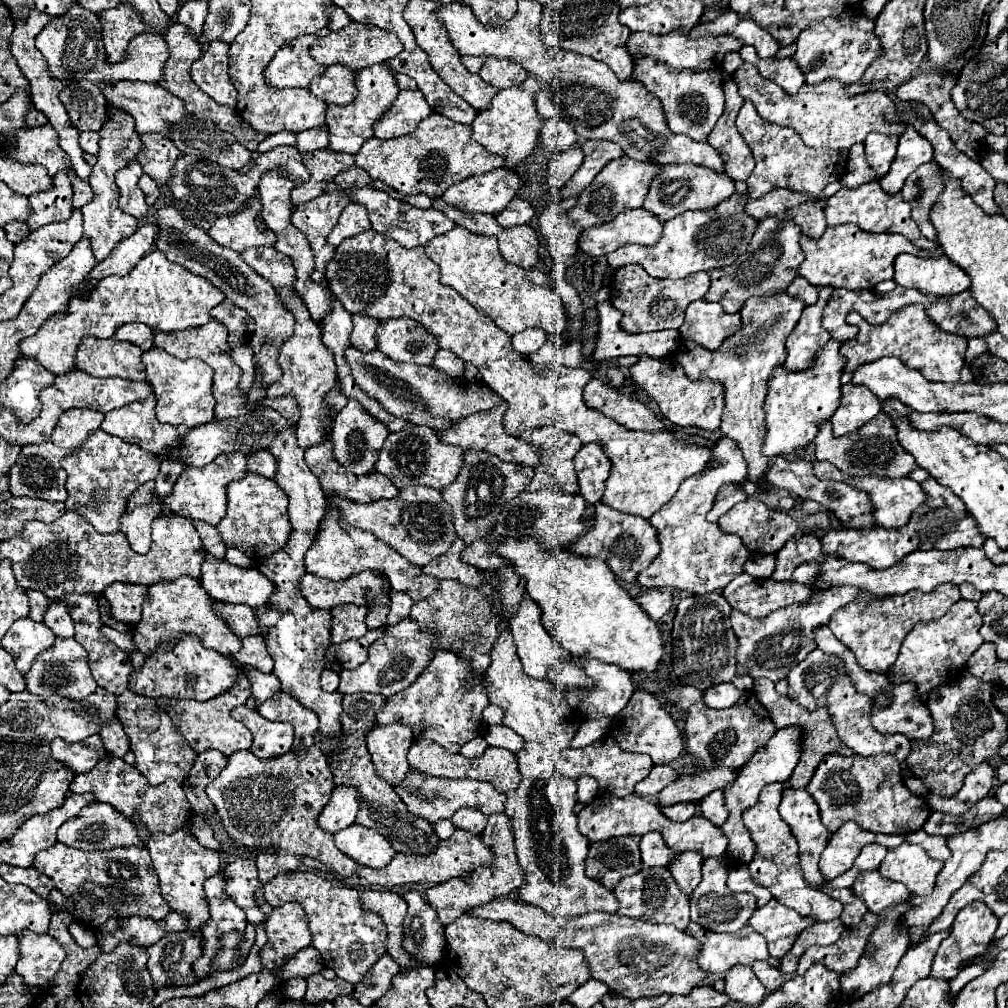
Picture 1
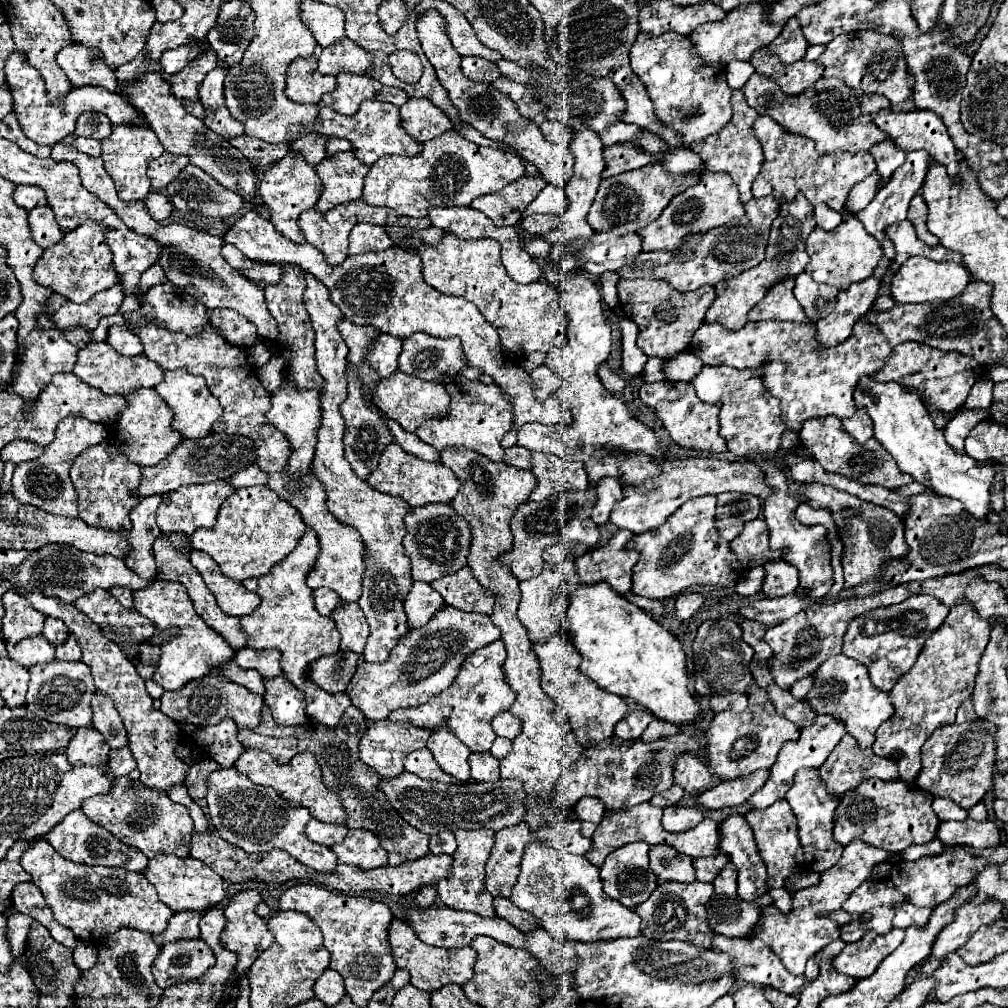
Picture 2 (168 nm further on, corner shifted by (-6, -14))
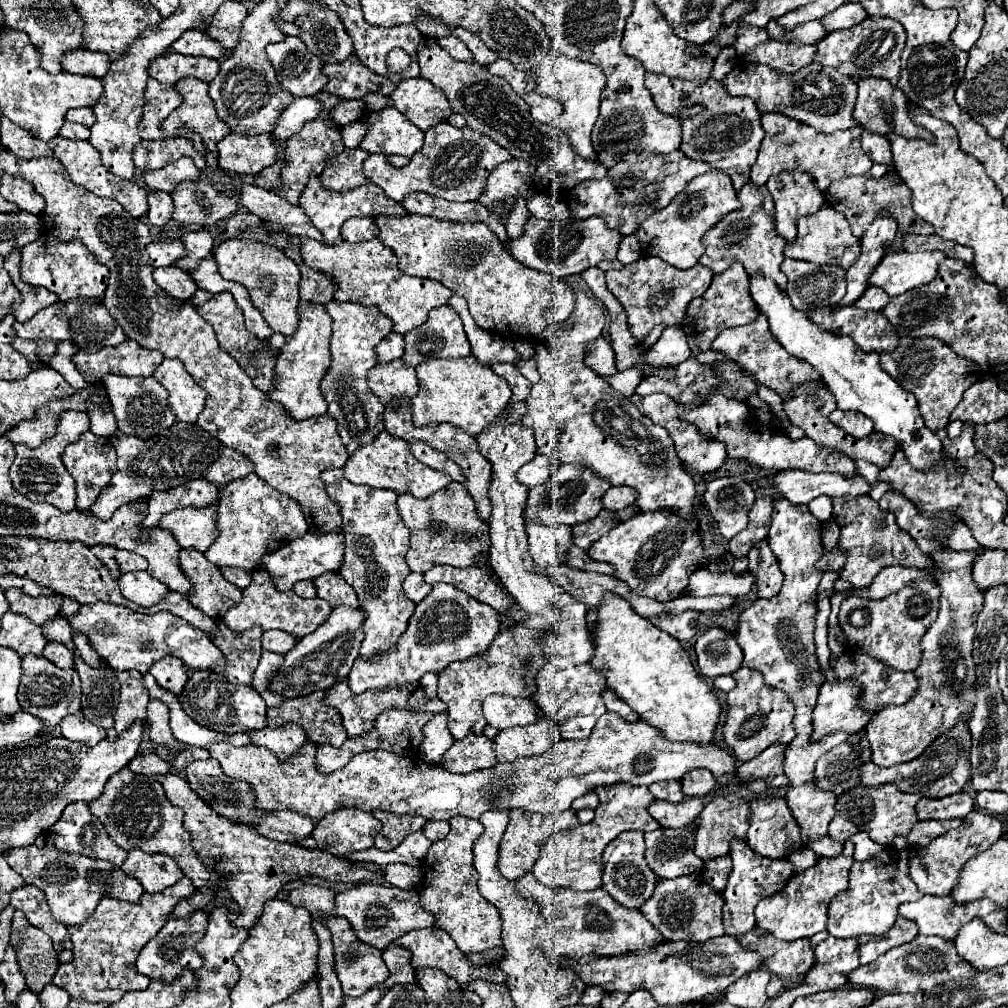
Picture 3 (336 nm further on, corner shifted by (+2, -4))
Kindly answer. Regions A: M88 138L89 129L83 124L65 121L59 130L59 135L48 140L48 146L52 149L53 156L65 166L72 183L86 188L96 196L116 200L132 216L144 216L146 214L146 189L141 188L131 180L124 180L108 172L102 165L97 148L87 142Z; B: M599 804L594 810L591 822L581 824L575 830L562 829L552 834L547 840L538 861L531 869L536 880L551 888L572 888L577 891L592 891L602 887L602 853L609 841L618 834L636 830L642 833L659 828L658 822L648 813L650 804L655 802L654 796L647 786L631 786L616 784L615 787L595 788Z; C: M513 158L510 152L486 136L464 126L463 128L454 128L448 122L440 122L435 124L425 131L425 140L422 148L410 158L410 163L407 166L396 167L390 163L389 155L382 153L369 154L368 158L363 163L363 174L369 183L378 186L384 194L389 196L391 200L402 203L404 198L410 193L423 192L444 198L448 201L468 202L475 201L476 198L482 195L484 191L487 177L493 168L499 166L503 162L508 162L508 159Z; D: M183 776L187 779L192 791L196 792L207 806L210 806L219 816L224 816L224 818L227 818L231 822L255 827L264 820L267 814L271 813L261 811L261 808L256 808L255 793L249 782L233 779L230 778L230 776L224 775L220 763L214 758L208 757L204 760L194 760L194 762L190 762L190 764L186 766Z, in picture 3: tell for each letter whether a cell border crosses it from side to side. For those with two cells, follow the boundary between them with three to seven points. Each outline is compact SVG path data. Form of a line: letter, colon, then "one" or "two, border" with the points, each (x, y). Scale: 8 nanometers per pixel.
A: two, border (59, 135), (70, 139), (79, 138), (86, 141)
B: one
C: one
D: one

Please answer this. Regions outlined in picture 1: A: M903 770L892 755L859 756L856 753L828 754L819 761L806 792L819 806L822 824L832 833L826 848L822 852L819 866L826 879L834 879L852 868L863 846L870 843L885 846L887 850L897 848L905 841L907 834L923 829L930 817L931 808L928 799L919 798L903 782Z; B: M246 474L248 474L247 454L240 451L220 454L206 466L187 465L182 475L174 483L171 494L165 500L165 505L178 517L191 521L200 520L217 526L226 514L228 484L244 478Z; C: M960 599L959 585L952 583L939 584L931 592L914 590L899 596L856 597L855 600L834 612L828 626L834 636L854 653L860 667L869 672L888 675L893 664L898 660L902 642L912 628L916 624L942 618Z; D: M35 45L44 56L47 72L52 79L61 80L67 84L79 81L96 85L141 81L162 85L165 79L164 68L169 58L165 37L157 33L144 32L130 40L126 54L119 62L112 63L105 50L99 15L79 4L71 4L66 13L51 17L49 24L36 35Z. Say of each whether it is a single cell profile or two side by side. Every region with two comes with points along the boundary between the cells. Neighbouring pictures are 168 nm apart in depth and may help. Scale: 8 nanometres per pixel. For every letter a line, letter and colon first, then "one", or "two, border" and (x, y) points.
A: two, border (832, 833), (846, 821), (852, 820), (863, 830), (888, 834), (897, 833), (904, 836)
B: one
C: one
D: one

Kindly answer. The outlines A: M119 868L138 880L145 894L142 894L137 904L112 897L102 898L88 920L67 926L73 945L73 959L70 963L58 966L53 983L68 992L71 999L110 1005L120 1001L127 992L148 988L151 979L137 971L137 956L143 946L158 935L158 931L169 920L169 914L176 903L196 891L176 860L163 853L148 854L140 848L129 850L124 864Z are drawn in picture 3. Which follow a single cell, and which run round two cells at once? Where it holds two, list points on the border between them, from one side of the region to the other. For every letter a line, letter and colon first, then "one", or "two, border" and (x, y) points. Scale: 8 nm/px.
A: two, border (184, 877), (178, 879), (170, 887), (162, 891), (145, 893)

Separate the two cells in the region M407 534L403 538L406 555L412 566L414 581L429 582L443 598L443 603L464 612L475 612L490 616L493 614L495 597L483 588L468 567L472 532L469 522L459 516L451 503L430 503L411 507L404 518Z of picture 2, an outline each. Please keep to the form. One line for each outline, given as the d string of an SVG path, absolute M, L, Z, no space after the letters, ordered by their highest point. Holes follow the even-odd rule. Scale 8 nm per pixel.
M430 503L411 507L404 522L407 534L403 538L403 546L411 561L411 576L414 581L431 583L468 565L472 532L469 522L456 513L451 503Z
M468 566L431 582L431 585L443 598L443 603L454 606L457 610L487 616L493 614L494 594L480 585Z

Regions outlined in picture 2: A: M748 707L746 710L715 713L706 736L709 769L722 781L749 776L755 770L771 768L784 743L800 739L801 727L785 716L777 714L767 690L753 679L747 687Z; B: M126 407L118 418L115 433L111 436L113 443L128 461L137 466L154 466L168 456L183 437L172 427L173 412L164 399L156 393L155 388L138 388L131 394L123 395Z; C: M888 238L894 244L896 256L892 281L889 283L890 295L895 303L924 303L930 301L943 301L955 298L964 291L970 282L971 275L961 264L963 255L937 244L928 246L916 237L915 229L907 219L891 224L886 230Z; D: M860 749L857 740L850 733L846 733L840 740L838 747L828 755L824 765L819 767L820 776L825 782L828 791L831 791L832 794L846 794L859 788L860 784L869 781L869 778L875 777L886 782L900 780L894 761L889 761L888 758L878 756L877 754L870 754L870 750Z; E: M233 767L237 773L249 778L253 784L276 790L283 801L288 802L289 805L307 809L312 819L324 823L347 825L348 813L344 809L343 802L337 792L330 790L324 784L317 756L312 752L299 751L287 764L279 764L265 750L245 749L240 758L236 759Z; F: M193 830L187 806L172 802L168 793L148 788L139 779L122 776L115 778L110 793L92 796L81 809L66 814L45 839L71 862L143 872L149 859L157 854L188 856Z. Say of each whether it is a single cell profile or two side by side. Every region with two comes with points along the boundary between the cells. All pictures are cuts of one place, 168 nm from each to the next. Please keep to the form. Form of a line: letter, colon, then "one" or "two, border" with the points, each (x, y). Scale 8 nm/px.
A: one
B: one
C: two, border (960, 263), (913, 255), (894, 268)
D: one
E: one
F: two, border (80, 809), (95, 823), (105, 827), (119, 841), (136, 847), (148, 859)

